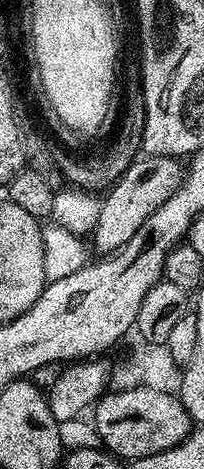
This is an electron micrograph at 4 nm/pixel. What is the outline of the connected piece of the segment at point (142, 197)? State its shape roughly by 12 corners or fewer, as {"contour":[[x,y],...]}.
{"contour":[[138,157],[100,200],[91,242],[114,253],[171,197],[182,164]]}

